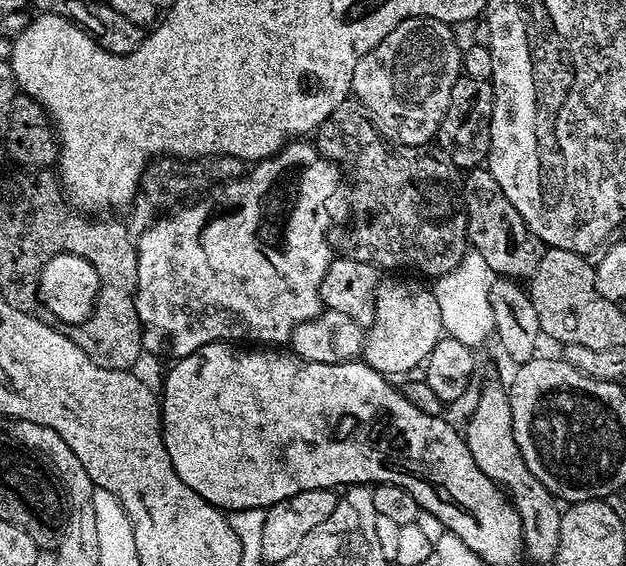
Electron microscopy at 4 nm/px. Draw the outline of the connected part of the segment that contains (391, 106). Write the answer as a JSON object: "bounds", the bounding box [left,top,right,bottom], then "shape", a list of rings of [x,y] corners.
{"bounds":[351,19,463,145],"shape":[[[405,19],[357,63],[351,93],[367,108],[384,137],[401,145],[426,145],[438,138],[445,111],[449,111],[453,83],[457,83],[463,68],[455,32],[437,19]]]}

